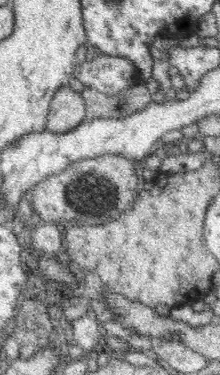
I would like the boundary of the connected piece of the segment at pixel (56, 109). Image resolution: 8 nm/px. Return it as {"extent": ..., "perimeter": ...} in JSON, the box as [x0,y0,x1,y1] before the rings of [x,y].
{"extent":[46,85,86,134],"perimeter":[[[70,85],[60,87],[52,97],[46,130],[64,134],[74,130],[86,117],[85,100]]]}

